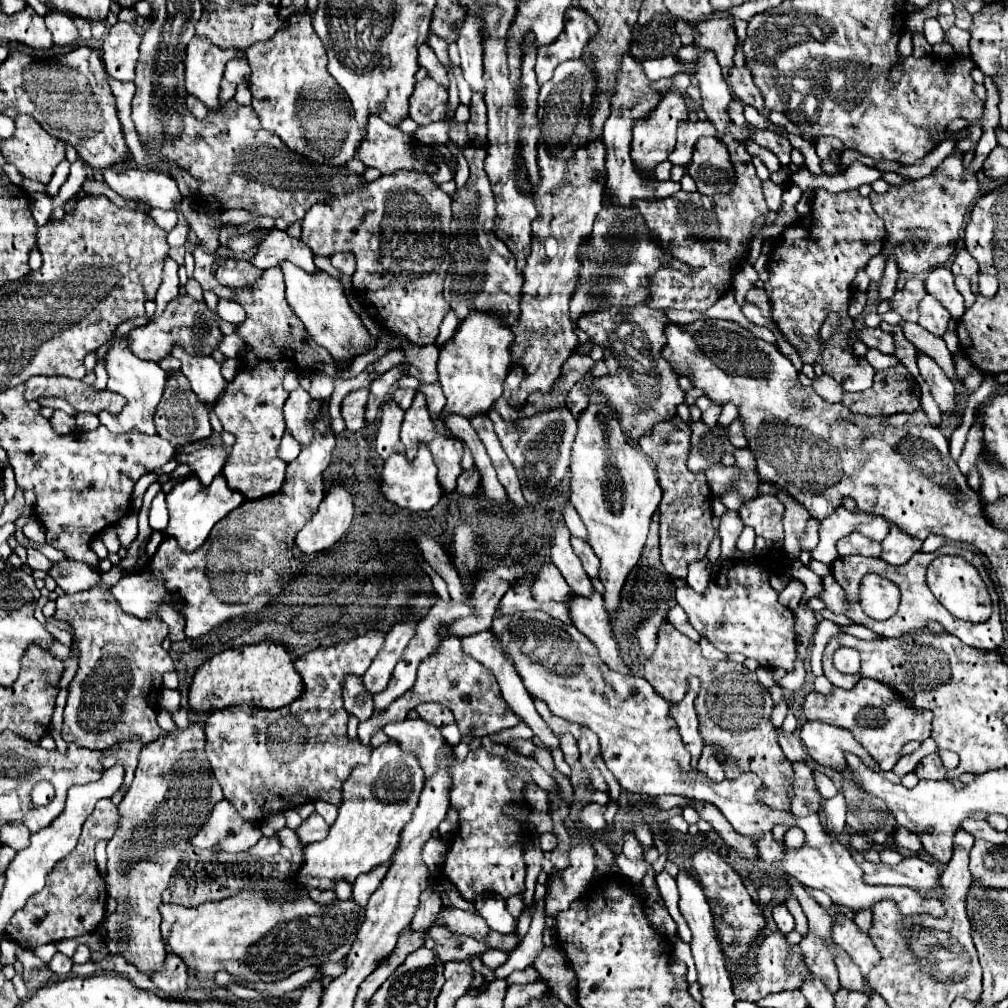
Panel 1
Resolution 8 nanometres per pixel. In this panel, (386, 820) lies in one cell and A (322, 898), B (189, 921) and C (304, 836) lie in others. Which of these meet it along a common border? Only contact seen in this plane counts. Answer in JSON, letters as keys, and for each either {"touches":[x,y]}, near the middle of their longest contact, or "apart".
{"A":{"touches":[319,889]},"B":{"touches":[295,898]},"C":{"touches":[320,839]}}

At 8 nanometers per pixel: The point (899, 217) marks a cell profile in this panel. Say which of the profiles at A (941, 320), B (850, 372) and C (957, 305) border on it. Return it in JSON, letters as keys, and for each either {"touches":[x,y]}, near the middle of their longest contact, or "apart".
{"A":"apart","B":{"touches":[878,216]},"C":{"touches":[936,267]}}

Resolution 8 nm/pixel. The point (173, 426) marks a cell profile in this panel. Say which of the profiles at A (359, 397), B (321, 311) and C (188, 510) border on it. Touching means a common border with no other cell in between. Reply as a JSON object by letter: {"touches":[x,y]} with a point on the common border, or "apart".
{"A":"apart","B":"apart","C":"apart"}

